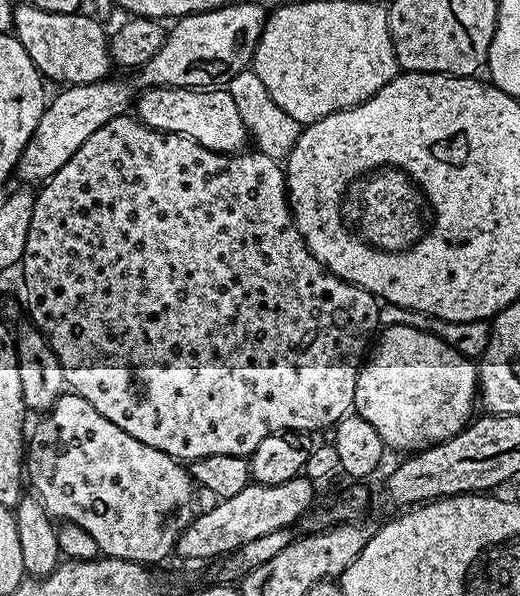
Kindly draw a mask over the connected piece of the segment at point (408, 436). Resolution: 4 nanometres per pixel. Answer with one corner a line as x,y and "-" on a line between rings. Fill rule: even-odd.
389,326
378,333
373,351
359,370
353,412
381,434
388,449
403,452
399,454
414,454
453,438
467,427
476,415
478,391
479,374
474,359
461,355
432,332
413,330
413,326

